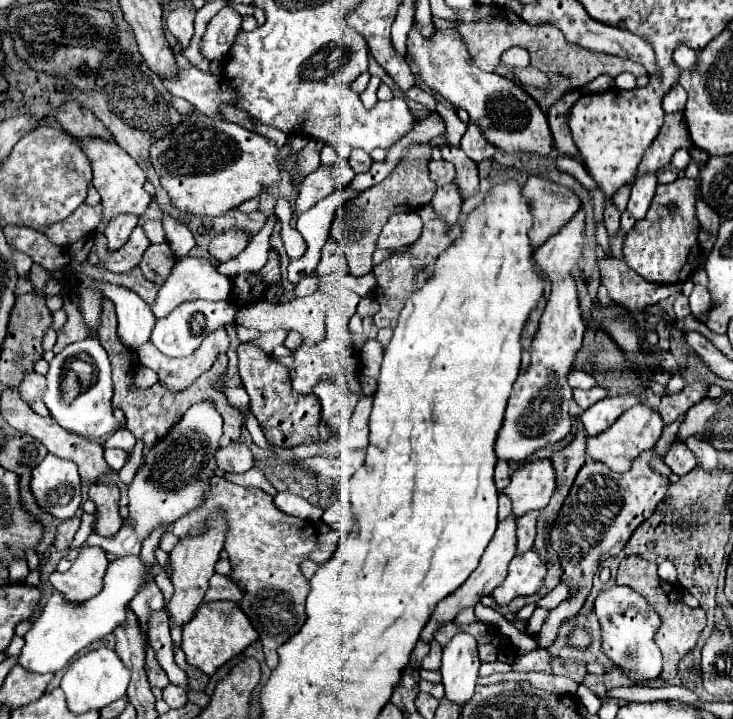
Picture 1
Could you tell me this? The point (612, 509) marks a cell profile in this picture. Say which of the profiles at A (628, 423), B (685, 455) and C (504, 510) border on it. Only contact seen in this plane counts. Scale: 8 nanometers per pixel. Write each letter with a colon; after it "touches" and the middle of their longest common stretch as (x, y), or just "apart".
A: touches (634, 458)
B: touches (669, 449)
C: apart

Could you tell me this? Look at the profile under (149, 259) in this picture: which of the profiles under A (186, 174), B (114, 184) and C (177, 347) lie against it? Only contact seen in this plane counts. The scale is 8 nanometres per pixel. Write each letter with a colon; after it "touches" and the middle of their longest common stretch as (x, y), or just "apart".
A: apart
B: apart
C: apart

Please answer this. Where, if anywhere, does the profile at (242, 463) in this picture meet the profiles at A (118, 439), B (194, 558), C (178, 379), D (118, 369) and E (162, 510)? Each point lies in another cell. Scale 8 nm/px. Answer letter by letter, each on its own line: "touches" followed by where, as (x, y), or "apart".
A: apart
B: apart
C: apart
D: touches (230, 443)
E: touches (215, 458)

